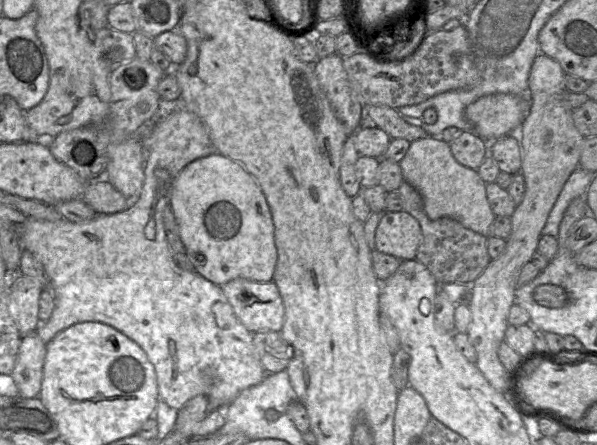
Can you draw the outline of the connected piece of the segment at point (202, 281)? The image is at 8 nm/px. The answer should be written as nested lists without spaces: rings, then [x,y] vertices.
[[[185,108],[178,109],[159,121],[149,134],[146,141],[145,180],[141,194],[135,204],[118,213],[96,214],[94,218],[84,223],[75,223],[65,218],[54,222],[28,218],[24,234],[18,237],[23,249],[32,252],[41,262],[49,278],[49,287],[54,298],[54,310],[51,317],[46,322],[41,322],[36,330],[41,340],[47,345],[58,333],[81,322],[101,322],[110,325],[133,340],[144,350],[155,369],[159,399],[177,411],[186,402],[199,395],[206,396],[210,403],[214,405],[214,409],[224,409],[241,391],[261,383],[267,376],[267,372],[260,361],[259,354],[254,345],[254,334],[239,321],[231,304],[224,295],[222,287],[208,281],[195,270],[189,271],[181,268],[174,261],[166,238],[163,219],[164,211],[170,205],[172,191],[178,175],[190,162],[208,156],[213,152],[215,152],[215,148],[203,121],[193,111]]]

